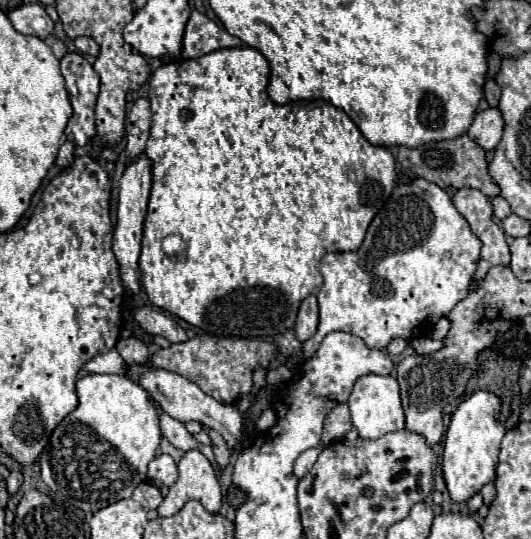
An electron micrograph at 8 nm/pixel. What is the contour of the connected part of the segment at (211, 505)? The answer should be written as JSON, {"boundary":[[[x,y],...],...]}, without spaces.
{"boundary":[[[187,450],[179,462],[179,478],[169,488],[169,494],[157,508],[159,516],[177,514],[185,502],[199,500],[209,512],[221,508],[221,486],[209,460],[197,450]]]}

